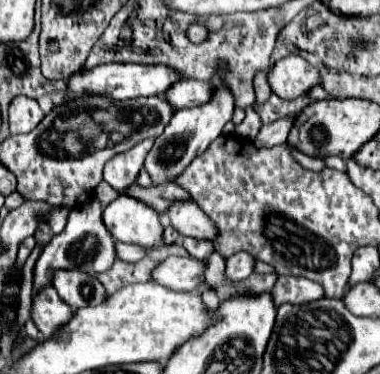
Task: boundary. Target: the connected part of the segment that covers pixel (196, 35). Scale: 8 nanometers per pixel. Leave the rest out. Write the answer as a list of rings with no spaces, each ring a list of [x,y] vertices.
[[[199,23],[189,25],[189,29],[187,29],[187,39],[189,39],[191,43],[203,43],[203,41],[207,41],[207,37],[209,37],[209,31],[207,31],[205,25],[199,25]]]

